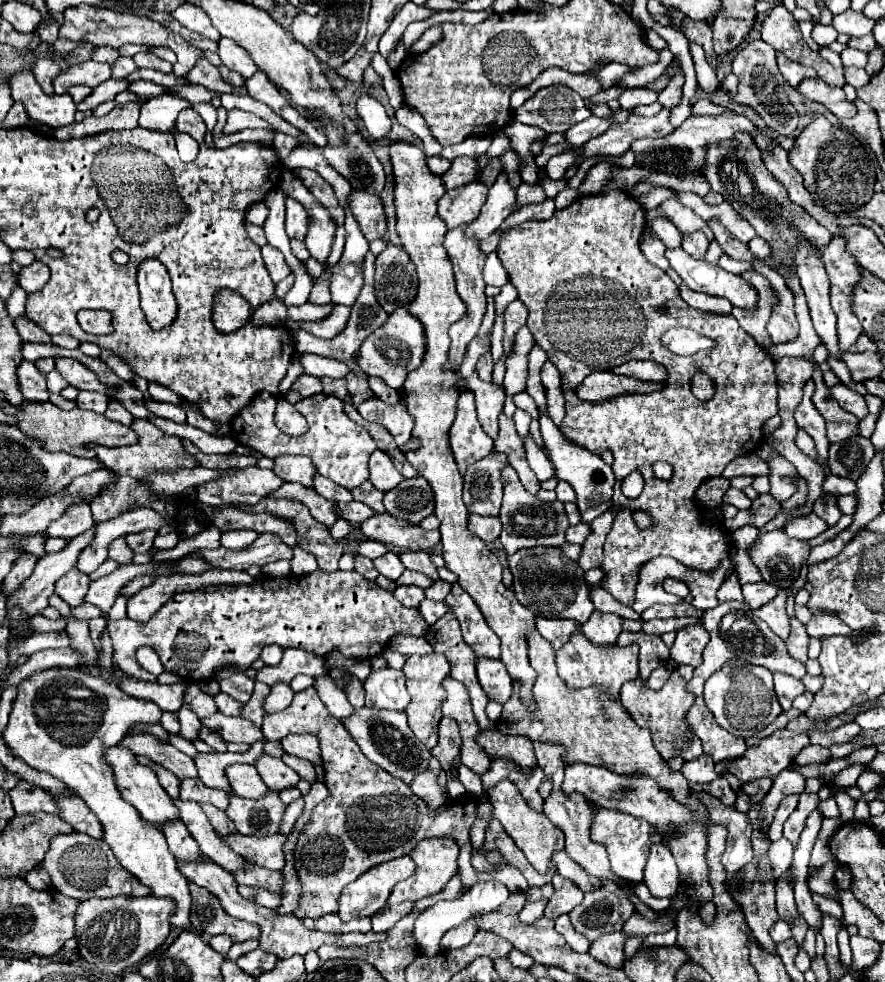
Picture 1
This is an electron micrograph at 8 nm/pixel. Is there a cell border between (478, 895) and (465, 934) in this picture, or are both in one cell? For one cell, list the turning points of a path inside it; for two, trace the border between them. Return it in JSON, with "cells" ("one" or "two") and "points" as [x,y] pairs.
{"cells":"two","points":[[440,951],[439,944],[441,938],[451,928],[460,926],[468,919],[472,919],[472,917],[480,917]]}

